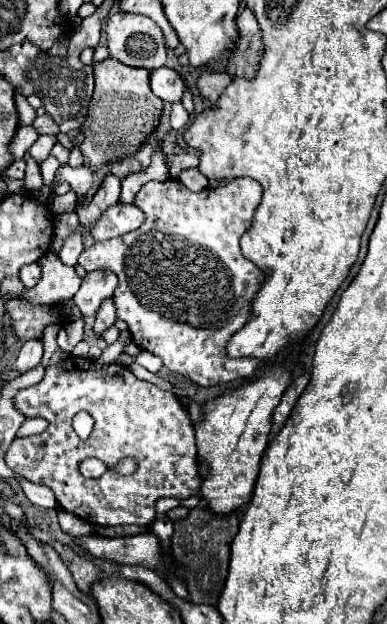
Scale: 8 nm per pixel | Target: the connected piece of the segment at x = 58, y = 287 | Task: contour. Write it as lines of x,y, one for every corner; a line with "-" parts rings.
47,252
41,260
43,276
39,284
31,290
23,290
17,298
29,304
57,304
65,298
73,298
81,286
81,278
75,274
73,266
61,266
55,252

